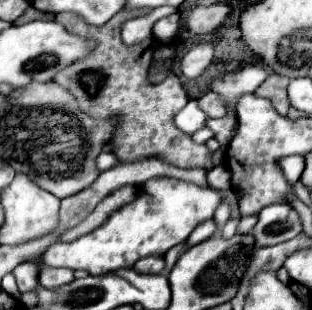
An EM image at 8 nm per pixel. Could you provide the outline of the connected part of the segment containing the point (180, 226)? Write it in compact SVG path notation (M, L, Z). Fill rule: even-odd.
M151 180L151 184L143 184L137 188L137 200L123 206L111 218L93 230L87 236L81 236L75 242L55 242L45 254L45 266L63 266L71 270L85 270L91 276L115 272L119 268L131 268L143 256L161 256L175 244L187 240L193 228L213 218L215 208L221 202L221 194L227 198L231 206L231 216L239 216L237 202L233 190L213 190L213 188L195 188L195 184L183 184L179 180Z

